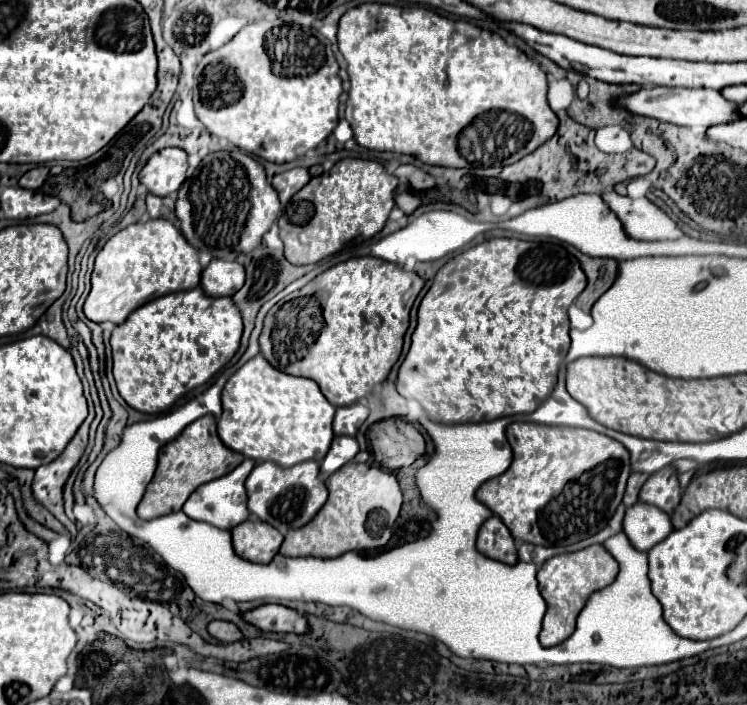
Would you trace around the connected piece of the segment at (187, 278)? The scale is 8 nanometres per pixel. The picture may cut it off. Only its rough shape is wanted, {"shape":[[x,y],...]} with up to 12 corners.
{"shape":[[165,219],[133,223],[95,257],[83,311],[119,325],[199,285],[199,251]]}

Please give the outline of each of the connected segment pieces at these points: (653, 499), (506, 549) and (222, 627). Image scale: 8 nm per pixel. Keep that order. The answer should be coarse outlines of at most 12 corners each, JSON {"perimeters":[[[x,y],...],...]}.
{"perimeters":[[[675,467],[651,475],[639,499],[671,513],[681,501]],[[495,515],[481,525],[477,549],[517,563],[511,531]],[[211,621],[207,631],[223,643],[243,639],[229,621]]]}

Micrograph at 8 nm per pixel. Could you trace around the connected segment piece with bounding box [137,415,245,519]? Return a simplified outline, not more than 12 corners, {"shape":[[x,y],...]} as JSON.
{"shape":[[213,415],[161,447],[141,519],[179,511],[199,485],[245,459]]}

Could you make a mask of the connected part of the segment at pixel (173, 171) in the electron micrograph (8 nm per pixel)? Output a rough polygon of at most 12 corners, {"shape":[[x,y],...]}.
{"shape":[[157,151],[139,181],[159,197],[185,181],[187,153]]}

